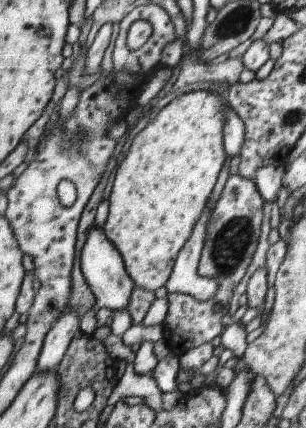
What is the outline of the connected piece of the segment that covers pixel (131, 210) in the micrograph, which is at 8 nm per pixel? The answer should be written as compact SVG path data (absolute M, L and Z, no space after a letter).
M202 89L190 91L174 97L151 116L151 122L133 137L127 154L114 174L108 199L108 215L102 228L108 242L120 254L124 268L135 286L153 293L166 284L174 259L190 238L196 219L200 218L218 172L227 158L223 149L222 128L224 110L228 109L224 94Z

